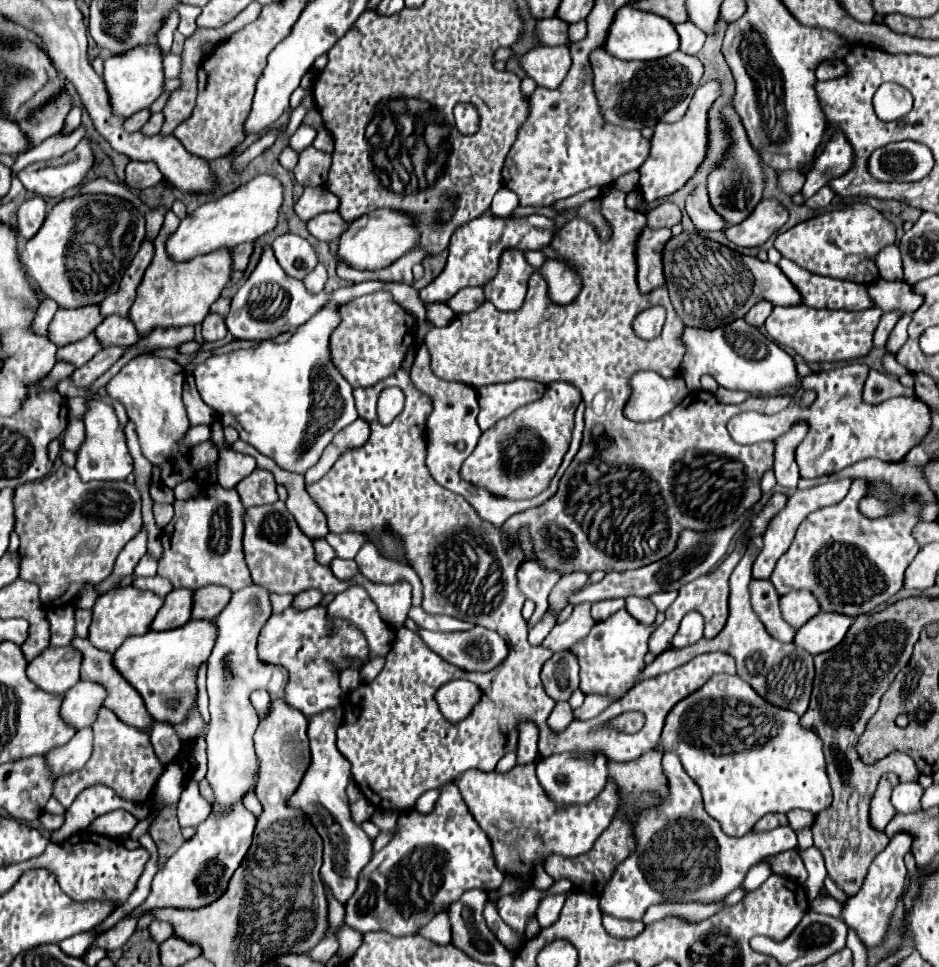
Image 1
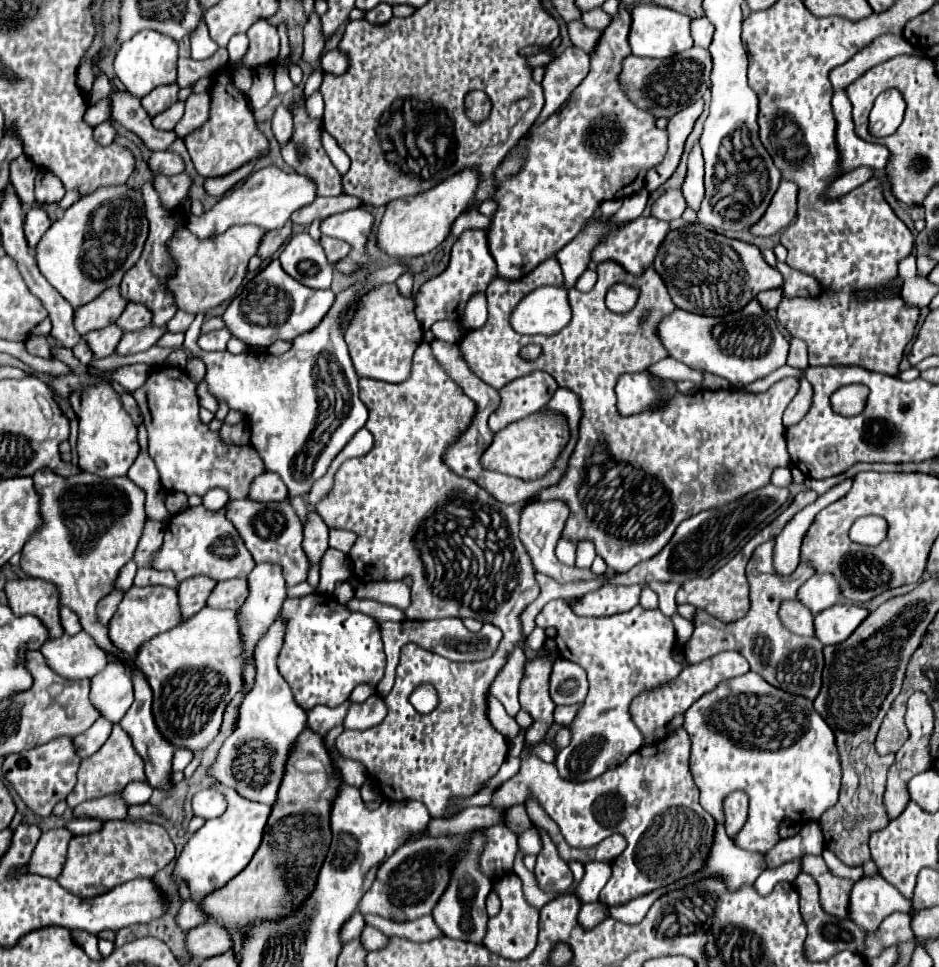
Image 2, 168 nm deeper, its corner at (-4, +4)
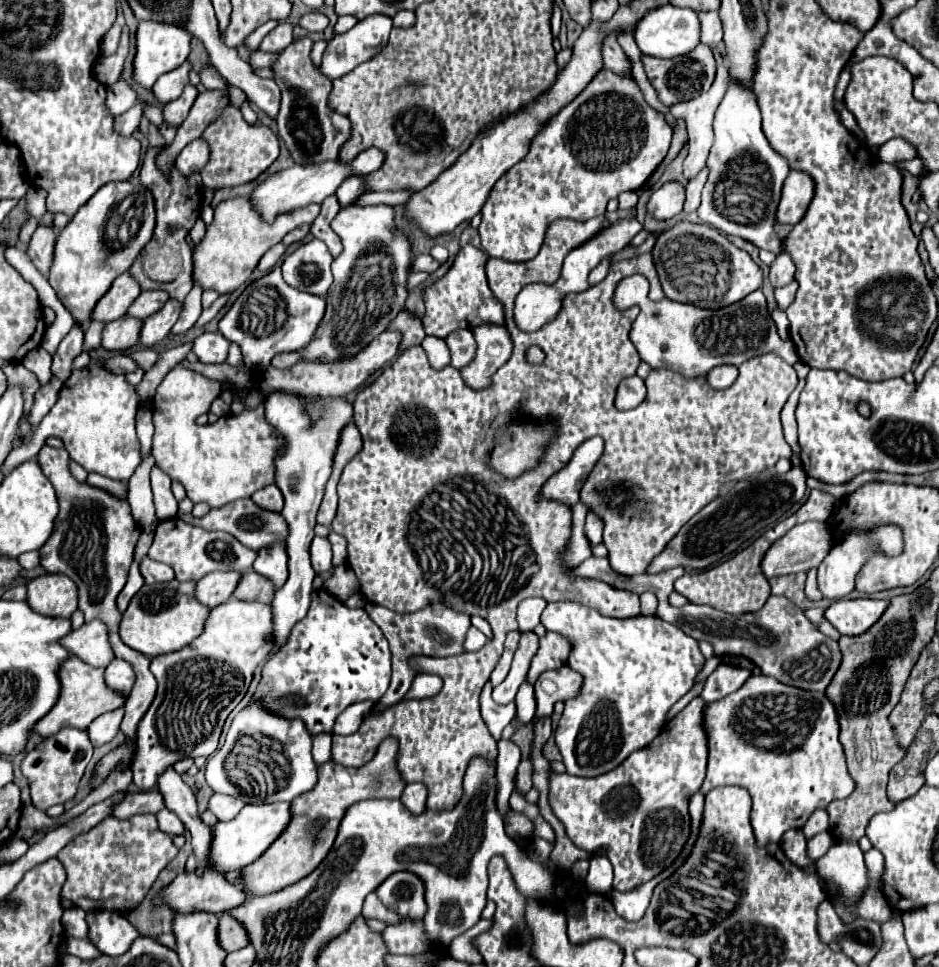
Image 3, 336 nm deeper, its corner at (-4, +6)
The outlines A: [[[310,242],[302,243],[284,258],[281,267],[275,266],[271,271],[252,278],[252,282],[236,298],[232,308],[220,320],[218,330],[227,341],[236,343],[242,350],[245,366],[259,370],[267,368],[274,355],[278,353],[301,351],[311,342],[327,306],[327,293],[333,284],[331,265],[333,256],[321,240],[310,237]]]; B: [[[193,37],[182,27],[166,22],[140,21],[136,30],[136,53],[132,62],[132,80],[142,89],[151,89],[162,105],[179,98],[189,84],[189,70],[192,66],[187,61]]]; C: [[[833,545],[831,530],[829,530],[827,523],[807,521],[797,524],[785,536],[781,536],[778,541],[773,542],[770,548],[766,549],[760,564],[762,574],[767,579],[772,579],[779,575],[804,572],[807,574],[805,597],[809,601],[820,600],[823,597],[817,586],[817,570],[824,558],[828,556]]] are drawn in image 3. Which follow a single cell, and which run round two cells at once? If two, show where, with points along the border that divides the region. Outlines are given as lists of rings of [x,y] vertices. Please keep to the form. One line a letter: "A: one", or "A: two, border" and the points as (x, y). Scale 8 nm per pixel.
A: two, border (281, 267), (280, 271), (283, 279), (291, 286), (326, 297)
B: two, border (186, 61), (175, 69), (164, 73), (151, 86), (151, 89)
C: one

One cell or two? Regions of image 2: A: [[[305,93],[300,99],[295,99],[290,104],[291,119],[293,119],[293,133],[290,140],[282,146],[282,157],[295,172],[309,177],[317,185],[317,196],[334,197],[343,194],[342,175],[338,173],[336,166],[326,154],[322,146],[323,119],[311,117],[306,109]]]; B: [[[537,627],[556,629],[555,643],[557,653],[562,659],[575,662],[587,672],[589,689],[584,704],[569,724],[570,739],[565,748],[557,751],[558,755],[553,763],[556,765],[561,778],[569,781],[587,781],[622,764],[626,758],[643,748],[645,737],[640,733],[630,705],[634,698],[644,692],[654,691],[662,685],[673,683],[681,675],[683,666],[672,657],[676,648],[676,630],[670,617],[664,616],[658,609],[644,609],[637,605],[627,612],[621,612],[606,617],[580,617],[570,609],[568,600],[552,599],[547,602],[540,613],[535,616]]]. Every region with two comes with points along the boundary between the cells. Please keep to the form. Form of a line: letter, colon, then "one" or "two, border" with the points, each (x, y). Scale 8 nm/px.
A: one
B: one

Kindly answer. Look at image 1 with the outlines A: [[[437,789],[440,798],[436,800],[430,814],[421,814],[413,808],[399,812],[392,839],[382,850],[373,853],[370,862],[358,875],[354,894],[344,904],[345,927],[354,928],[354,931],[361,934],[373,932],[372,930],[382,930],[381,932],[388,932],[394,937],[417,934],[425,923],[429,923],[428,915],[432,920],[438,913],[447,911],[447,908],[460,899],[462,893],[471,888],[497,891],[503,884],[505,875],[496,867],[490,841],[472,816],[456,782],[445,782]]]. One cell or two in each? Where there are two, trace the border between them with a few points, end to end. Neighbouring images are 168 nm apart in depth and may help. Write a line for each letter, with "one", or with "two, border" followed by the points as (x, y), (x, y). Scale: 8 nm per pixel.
A: one

